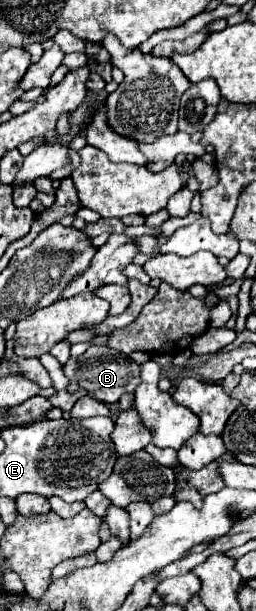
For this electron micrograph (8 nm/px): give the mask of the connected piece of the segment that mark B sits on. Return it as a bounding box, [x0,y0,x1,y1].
[64,345,142,405]

